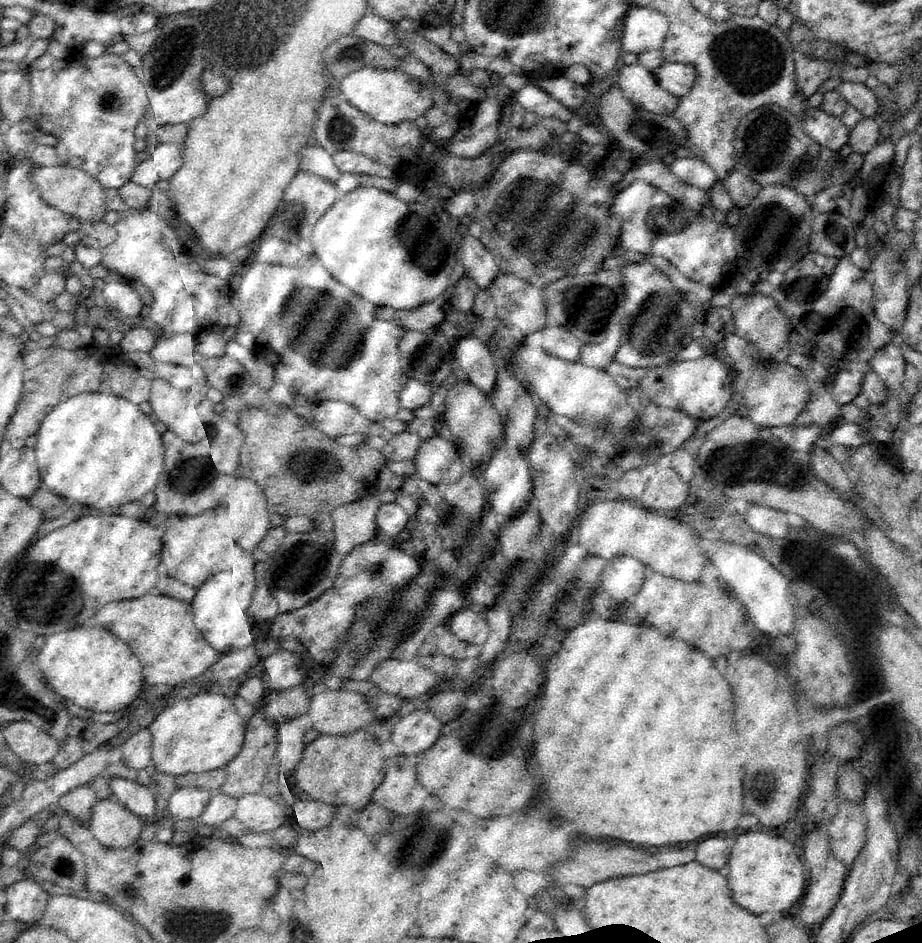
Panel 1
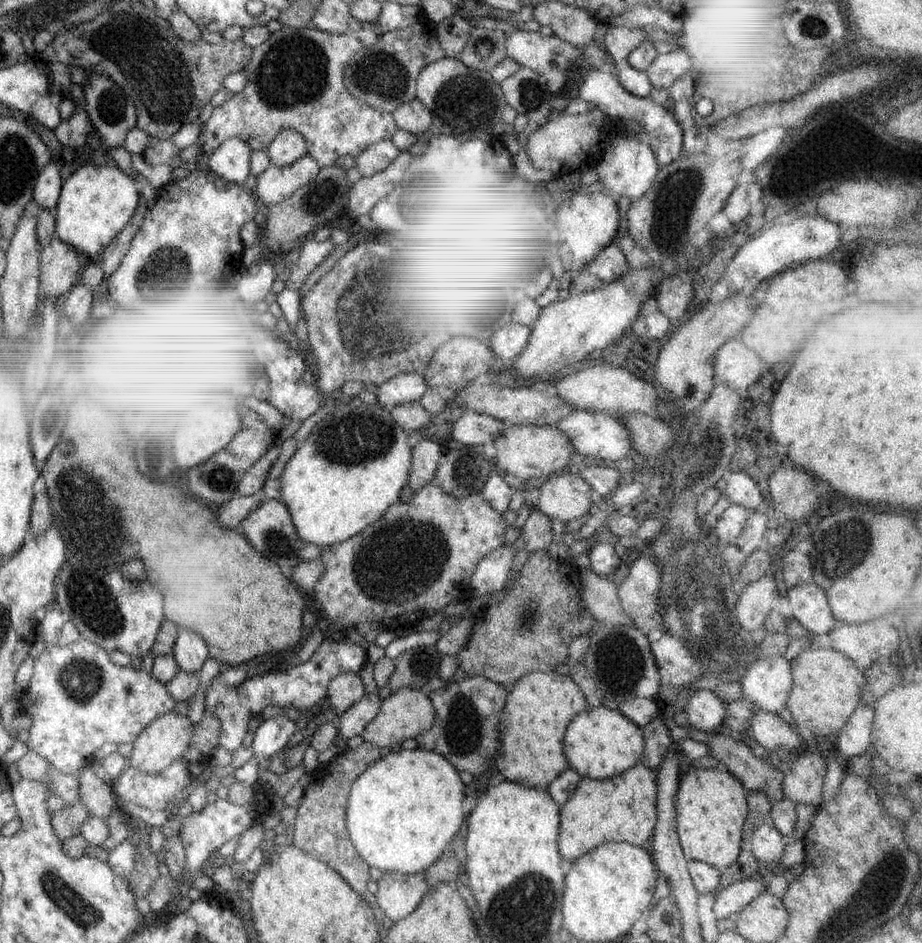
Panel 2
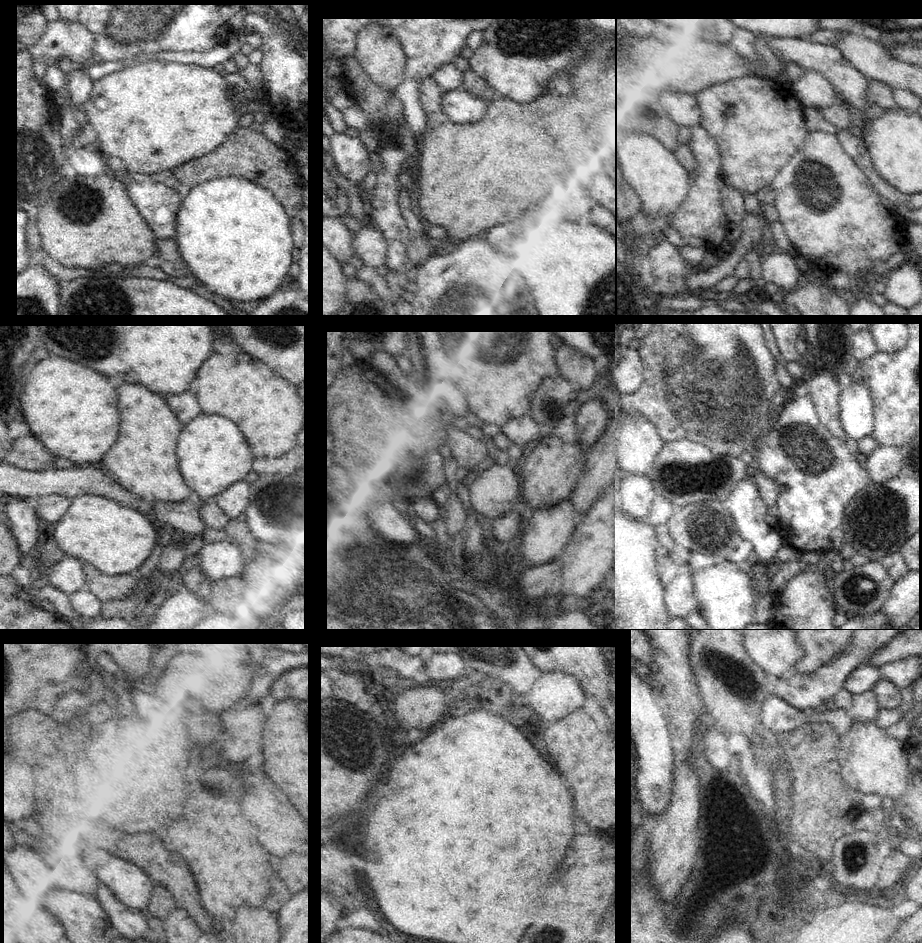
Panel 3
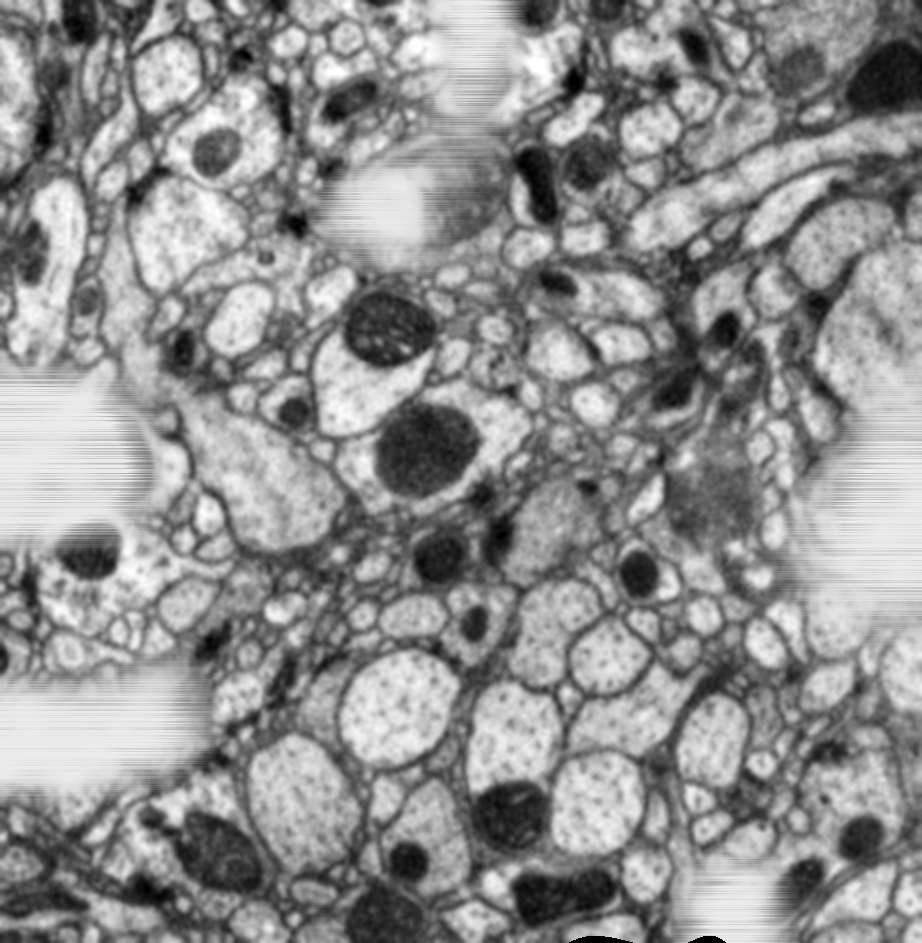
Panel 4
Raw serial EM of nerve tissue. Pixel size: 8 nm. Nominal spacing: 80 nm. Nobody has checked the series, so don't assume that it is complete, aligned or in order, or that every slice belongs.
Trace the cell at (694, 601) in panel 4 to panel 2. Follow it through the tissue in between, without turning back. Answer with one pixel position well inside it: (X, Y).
(704, 710)

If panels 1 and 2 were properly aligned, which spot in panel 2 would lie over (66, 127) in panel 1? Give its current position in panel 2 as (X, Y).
(96, 731)

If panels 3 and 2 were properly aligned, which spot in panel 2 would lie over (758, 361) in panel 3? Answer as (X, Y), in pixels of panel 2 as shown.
(353, 267)

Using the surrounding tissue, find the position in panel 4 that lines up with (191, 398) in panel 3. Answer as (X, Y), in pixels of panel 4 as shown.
(561, 690)

